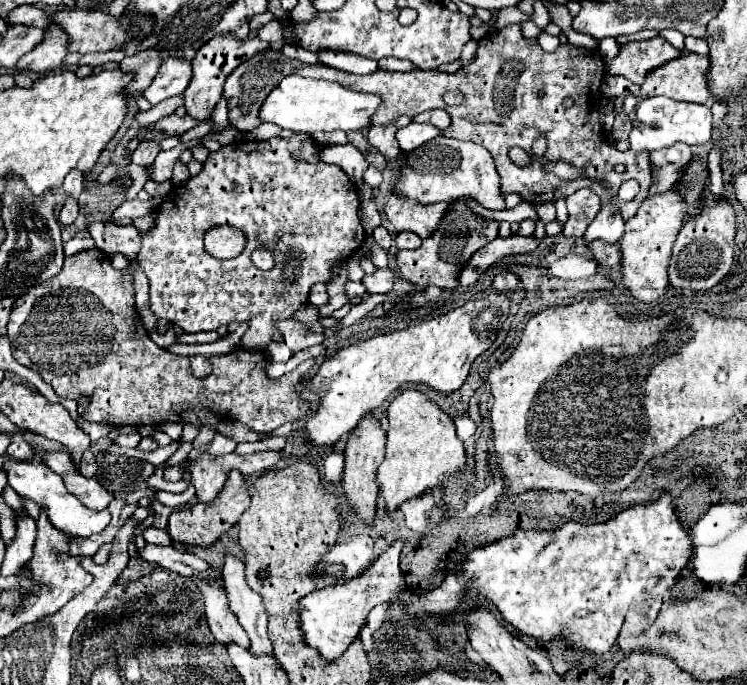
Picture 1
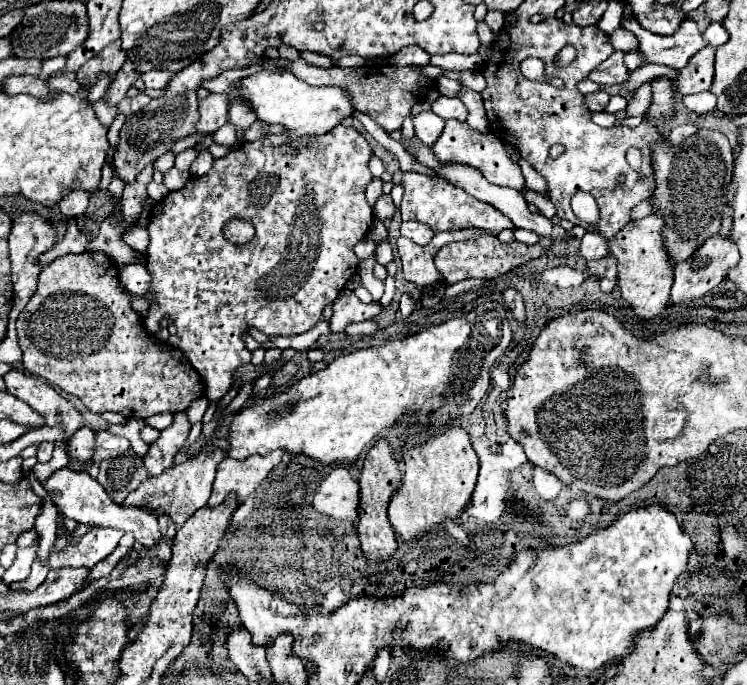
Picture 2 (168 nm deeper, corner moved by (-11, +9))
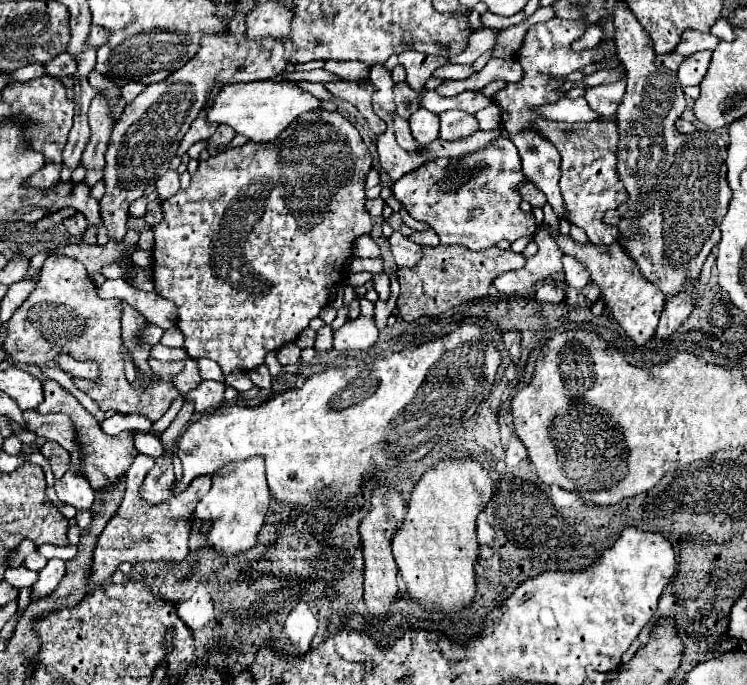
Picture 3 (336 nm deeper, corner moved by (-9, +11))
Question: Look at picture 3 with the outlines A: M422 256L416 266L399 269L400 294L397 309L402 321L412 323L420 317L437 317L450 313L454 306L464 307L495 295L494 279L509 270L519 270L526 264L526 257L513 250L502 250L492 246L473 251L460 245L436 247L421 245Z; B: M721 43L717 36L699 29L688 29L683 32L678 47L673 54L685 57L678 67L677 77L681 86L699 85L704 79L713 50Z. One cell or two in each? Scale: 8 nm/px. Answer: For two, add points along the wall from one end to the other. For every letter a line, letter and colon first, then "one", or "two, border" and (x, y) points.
A: one
B: two, border (712, 51), (701, 49), (685, 57)

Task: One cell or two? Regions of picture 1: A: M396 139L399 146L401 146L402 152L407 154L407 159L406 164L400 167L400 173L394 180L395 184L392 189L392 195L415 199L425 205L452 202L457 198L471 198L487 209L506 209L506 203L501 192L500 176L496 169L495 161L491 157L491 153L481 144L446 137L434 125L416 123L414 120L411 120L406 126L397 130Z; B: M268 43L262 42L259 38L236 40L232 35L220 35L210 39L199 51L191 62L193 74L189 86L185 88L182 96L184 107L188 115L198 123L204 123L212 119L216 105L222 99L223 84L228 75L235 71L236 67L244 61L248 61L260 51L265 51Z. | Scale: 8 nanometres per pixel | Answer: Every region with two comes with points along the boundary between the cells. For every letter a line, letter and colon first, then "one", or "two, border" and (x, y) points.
A: two, border (440, 134), (423, 144), (407, 154)
B: one

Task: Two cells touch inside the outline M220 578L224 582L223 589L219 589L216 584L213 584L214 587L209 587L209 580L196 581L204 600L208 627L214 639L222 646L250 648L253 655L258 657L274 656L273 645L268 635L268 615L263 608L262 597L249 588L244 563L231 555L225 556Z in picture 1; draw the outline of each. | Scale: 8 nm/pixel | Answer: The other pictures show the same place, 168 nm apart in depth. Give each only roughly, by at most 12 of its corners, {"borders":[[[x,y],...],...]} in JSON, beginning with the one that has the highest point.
{"borders":[[[225,556],[220,578],[253,655],[274,656],[262,597],[244,563]],[[196,581],[208,627],[222,646],[250,648],[227,591]]]}

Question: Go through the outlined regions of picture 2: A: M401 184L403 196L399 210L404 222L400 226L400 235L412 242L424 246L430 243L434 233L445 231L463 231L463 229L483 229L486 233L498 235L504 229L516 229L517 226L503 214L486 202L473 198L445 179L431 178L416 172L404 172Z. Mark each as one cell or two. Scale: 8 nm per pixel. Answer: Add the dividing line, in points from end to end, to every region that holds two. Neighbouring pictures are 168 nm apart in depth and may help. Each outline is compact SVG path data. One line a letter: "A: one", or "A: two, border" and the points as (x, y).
A: two, border (404, 221), (407, 219), (421, 221), (434, 232)

